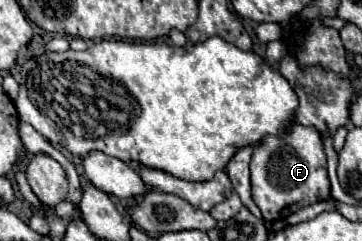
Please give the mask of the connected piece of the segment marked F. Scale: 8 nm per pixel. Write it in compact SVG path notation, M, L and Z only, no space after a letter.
M292 124L292 132L288 132L288 136L268 136L268 140L252 152L250 184L252 200L268 222L284 220L300 208L328 200L330 182L322 136L316 136L314 128L300 128L300 124Z

